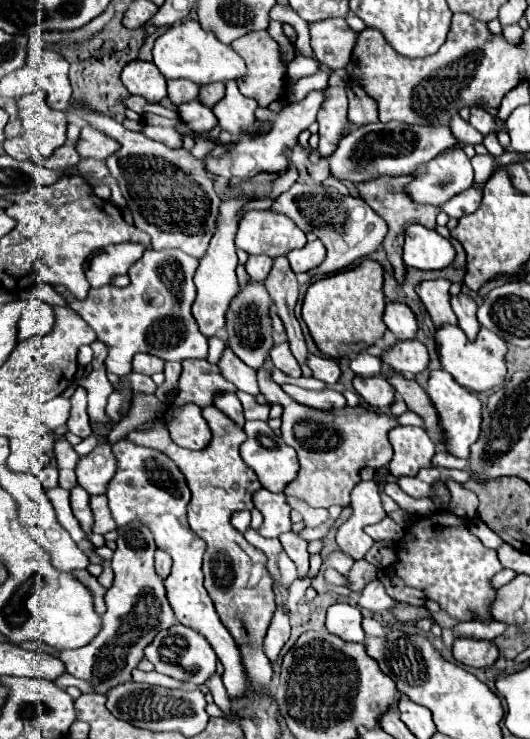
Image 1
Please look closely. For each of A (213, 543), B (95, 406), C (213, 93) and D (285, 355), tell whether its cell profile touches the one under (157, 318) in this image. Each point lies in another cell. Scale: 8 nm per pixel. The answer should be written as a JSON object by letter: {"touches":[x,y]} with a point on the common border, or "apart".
{"A":{"touches":[193,358]},"B":{"touches":[107,353]},"C":"apart","D":"apart"}

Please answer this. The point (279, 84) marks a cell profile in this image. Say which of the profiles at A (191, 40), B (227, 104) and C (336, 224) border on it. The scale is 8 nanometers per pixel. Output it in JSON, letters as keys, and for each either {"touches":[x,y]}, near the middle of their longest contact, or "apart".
{"A":{"touches":[243,60]},"B":{"touches":[248,96]},"C":"apart"}

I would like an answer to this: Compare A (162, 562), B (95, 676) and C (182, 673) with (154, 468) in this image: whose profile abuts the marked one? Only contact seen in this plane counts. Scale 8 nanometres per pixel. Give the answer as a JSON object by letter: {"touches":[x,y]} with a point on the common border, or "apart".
{"A":{"touches":[170,556]},"B":{"touches":[144,526]},"C":{"touches":[201,635]}}

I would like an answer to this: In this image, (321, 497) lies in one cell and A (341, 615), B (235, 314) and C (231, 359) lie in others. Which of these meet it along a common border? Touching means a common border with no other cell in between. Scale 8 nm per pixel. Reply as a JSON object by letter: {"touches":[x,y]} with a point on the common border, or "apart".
{"A":"apart","B":{"touches":[263,364]},"C":{"touches":[257,382]}}

